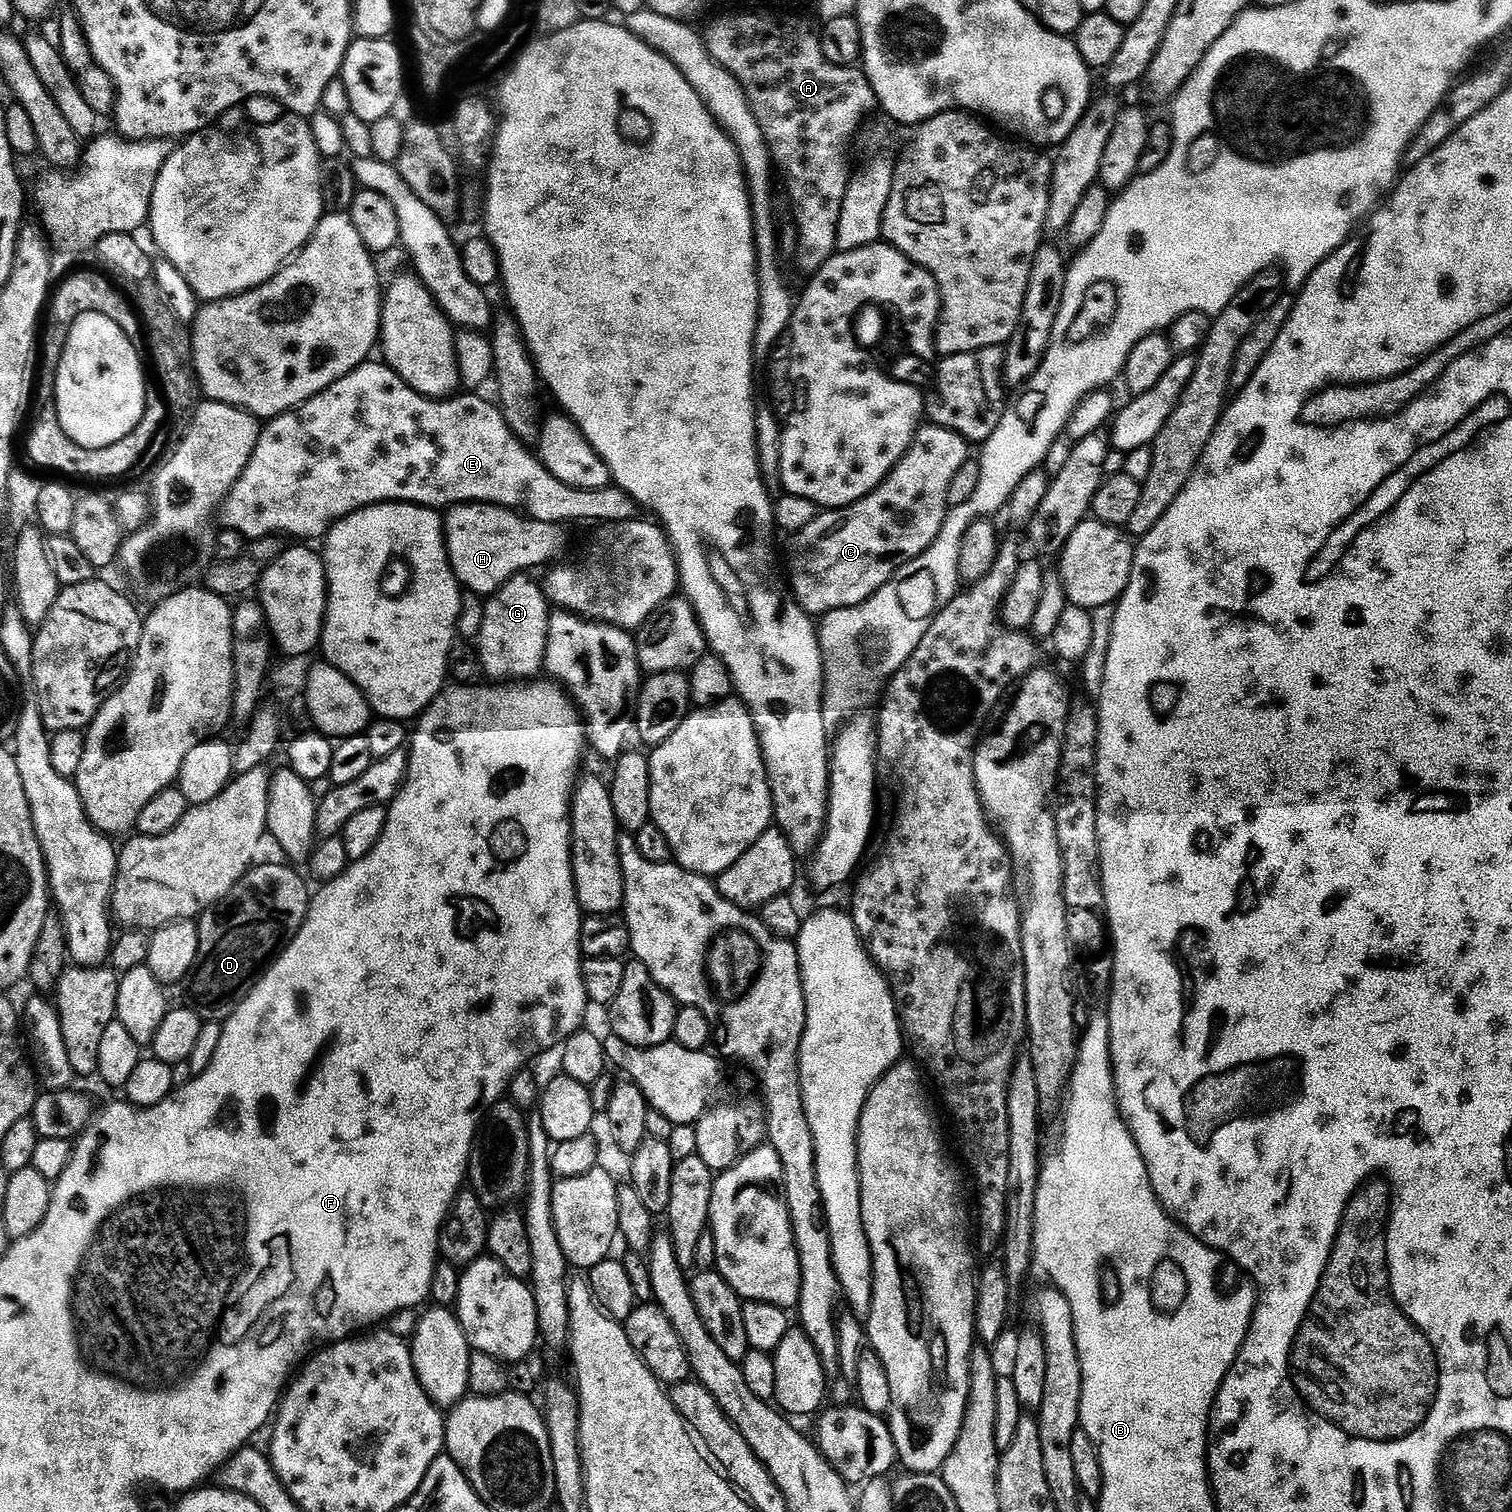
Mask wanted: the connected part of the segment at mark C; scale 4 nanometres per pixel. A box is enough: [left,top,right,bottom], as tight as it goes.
[788,423,970,618]

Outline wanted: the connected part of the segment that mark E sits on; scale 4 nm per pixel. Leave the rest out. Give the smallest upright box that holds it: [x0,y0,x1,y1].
[222,362,638,542]

